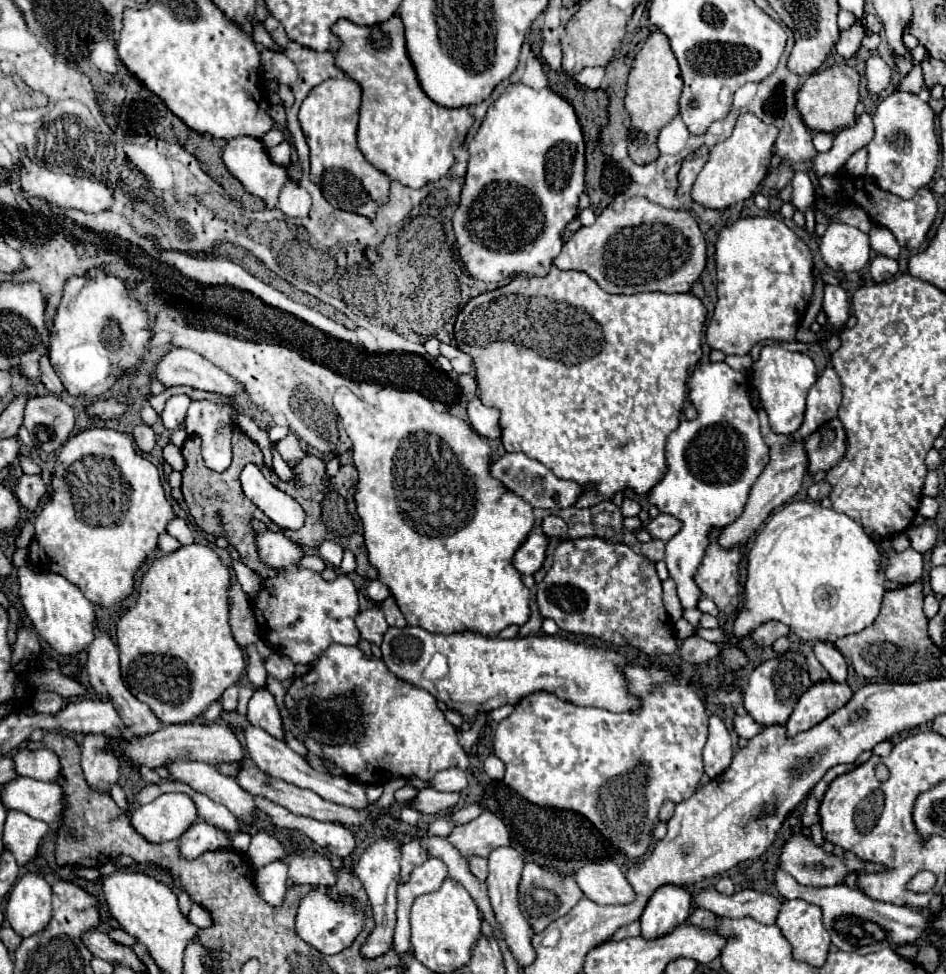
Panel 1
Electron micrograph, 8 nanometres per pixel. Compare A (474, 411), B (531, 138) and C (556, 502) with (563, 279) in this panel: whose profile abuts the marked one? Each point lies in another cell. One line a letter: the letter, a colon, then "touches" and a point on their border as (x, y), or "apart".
A: touches (496, 409)
B: touches (535, 275)
C: touches (553, 472)

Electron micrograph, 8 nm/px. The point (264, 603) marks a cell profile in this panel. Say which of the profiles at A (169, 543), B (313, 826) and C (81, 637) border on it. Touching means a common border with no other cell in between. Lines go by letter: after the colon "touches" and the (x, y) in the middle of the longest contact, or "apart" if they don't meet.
A: apart
B: apart
C: apart

